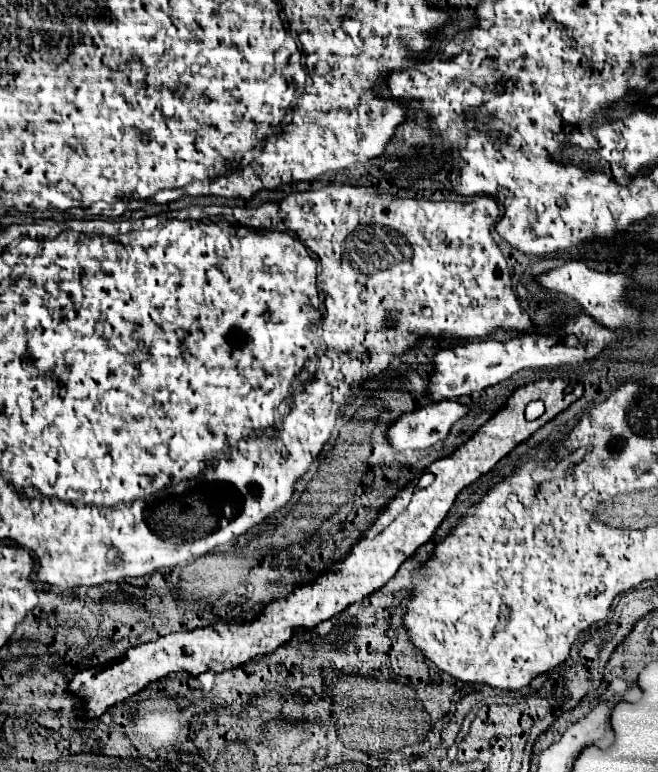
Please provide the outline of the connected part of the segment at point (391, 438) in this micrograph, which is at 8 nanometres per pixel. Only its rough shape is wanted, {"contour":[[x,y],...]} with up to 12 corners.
{"contour":[[460,402],[428,404],[388,428],[394,450],[424,450],[468,414]]}

